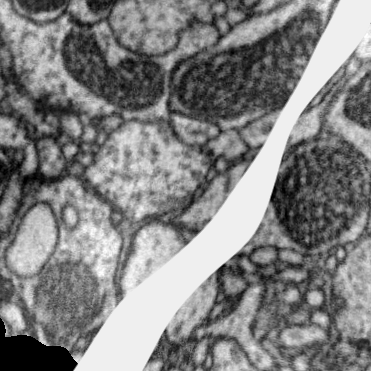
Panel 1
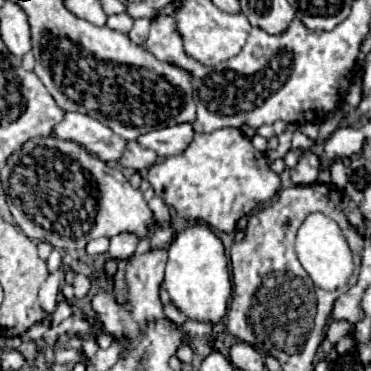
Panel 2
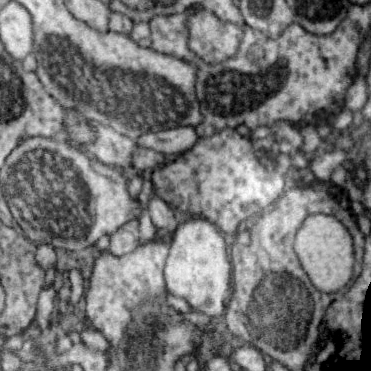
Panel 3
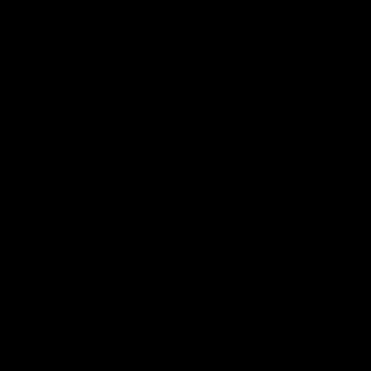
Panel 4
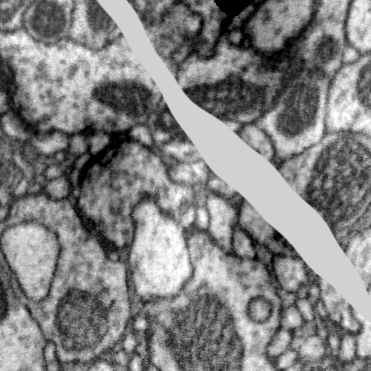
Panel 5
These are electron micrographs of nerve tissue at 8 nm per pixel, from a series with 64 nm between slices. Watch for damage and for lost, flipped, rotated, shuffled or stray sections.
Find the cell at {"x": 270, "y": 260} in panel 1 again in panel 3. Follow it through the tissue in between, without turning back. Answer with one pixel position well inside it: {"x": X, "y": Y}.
{"x": 126, "y": 239}

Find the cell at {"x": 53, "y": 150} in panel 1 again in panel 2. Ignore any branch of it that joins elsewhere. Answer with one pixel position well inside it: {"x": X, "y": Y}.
{"x": 307, "y": 173}

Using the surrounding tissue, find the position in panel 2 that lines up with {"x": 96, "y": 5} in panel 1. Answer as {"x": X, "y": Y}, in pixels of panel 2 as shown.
{"x": 263, "y": 12}

